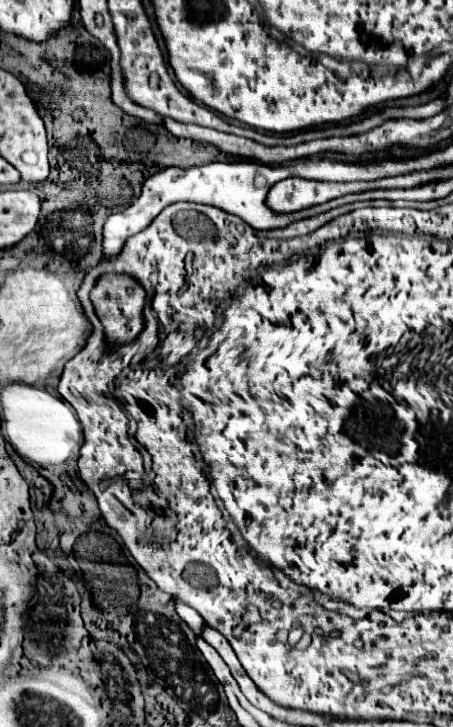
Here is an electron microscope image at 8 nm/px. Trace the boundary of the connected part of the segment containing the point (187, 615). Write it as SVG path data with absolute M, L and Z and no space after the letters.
M175 600L175 604L177 604L177 614L189 624L189 628L199 636L201 634L201 628L203 628L203 618L191 608L191 606L187 606L187 604L183 604L183 602L179 602L179 600Z

